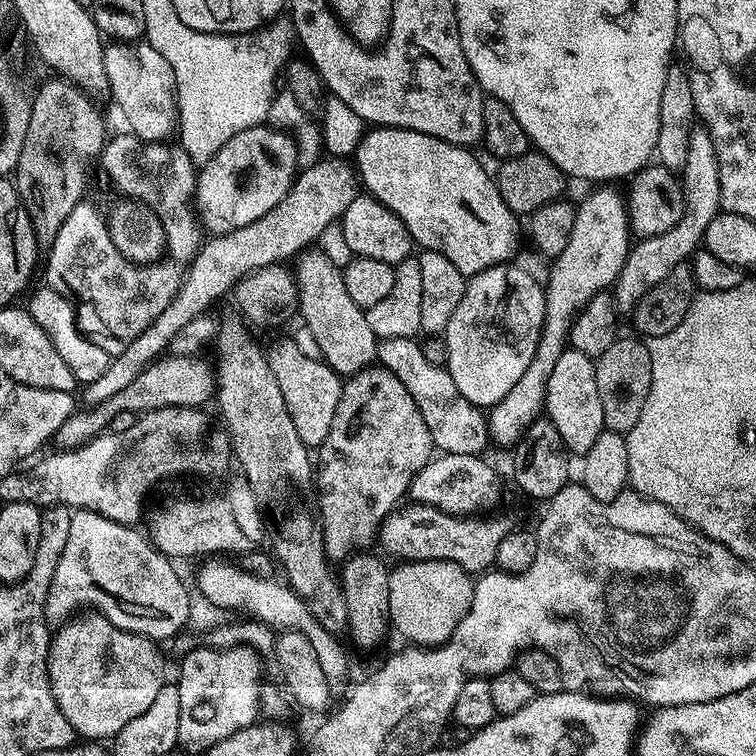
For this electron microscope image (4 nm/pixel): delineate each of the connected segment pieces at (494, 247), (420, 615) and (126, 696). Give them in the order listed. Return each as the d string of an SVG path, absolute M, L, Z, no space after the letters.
M376 126L371 130L365 131L360 145L356 147L354 157L354 167L363 191L367 195L373 196L383 208L389 208L392 214L400 219L403 231L408 231L418 243L421 249L437 252L439 255L445 255L458 268L461 274L467 278L469 276L477 276L482 270L493 268L499 264L507 264L513 259L512 255L516 252L516 247L520 244L520 232L522 236L522 228L518 223L516 213L510 210L510 206L506 206L506 202L502 202L502 194L496 189L495 179L467 152L464 148L459 148L456 144L447 144L444 140L439 140L436 136L431 136L431 131L421 130L416 126Z
M403 561L389 571L387 586L389 623L407 643L417 647L437 647L447 642L468 612L470 574L452 561Z
M95 610L89 613L89 616L74 617L69 624L61 626L60 633L57 631L53 635L48 651L48 677L58 706L62 714L66 714L66 720L77 737L88 742L104 742L104 739L115 738L126 722L134 722L138 714L144 713L154 703L154 697L158 695L158 690L162 690L166 676L164 660L156 649L159 648L157 641L138 632L122 630Z

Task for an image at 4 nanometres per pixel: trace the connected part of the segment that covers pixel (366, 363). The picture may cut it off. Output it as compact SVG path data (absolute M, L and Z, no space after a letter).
M305 250L295 261L294 271L300 283L298 316L299 319L304 319L304 324L316 343L315 351L319 359L329 364L342 378L373 367L377 359L378 339L366 322L365 309L357 306L350 298L342 269L330 262L326 254L318 250Z

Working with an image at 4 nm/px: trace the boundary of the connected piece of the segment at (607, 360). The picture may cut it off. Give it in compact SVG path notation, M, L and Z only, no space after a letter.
M621 335L616 339L615 342L610 346L610 350L606 350L606 354L595 357L595 368L596 368L596 378L598 386L598 395L602 400L602 414L604 415L604 427L610 432L619 432L621 434L626 434L634 426L634 422L638 422L638 417L642 415L642 406L646 406L646 398L650 394L650 382L652 381L652 375L650 374L650 350L648 349L647 343L643 339L635 338L636 340L631 340L630 337Z

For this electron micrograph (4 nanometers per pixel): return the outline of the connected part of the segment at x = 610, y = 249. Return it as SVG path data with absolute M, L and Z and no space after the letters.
M596 186L592 193L576 204L574 231L562 254L551 261L552 273L546 280L544 294L544 326L538 350L526 368L526 374L518 380L514 390L506 394L487 413L488 429L493 441L515 446L533 423L545 411L547 380L558 361L565 359L564 348L569 347L568 332L572 321L600 292L607 292L615 285L618 274L628 257L628 250L634 243L634 233L629 224L629 211L625 197L619 196L612 186Z

